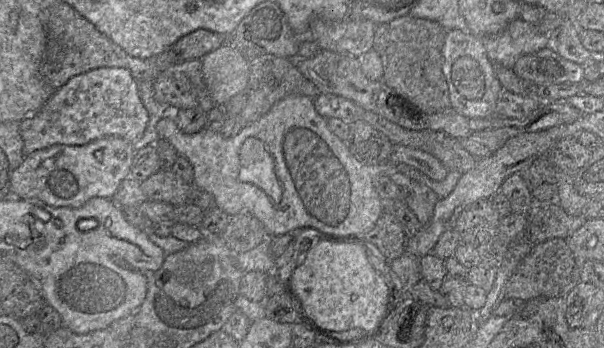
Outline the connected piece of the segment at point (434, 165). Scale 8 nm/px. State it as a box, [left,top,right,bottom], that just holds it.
[391,145,449,181]

